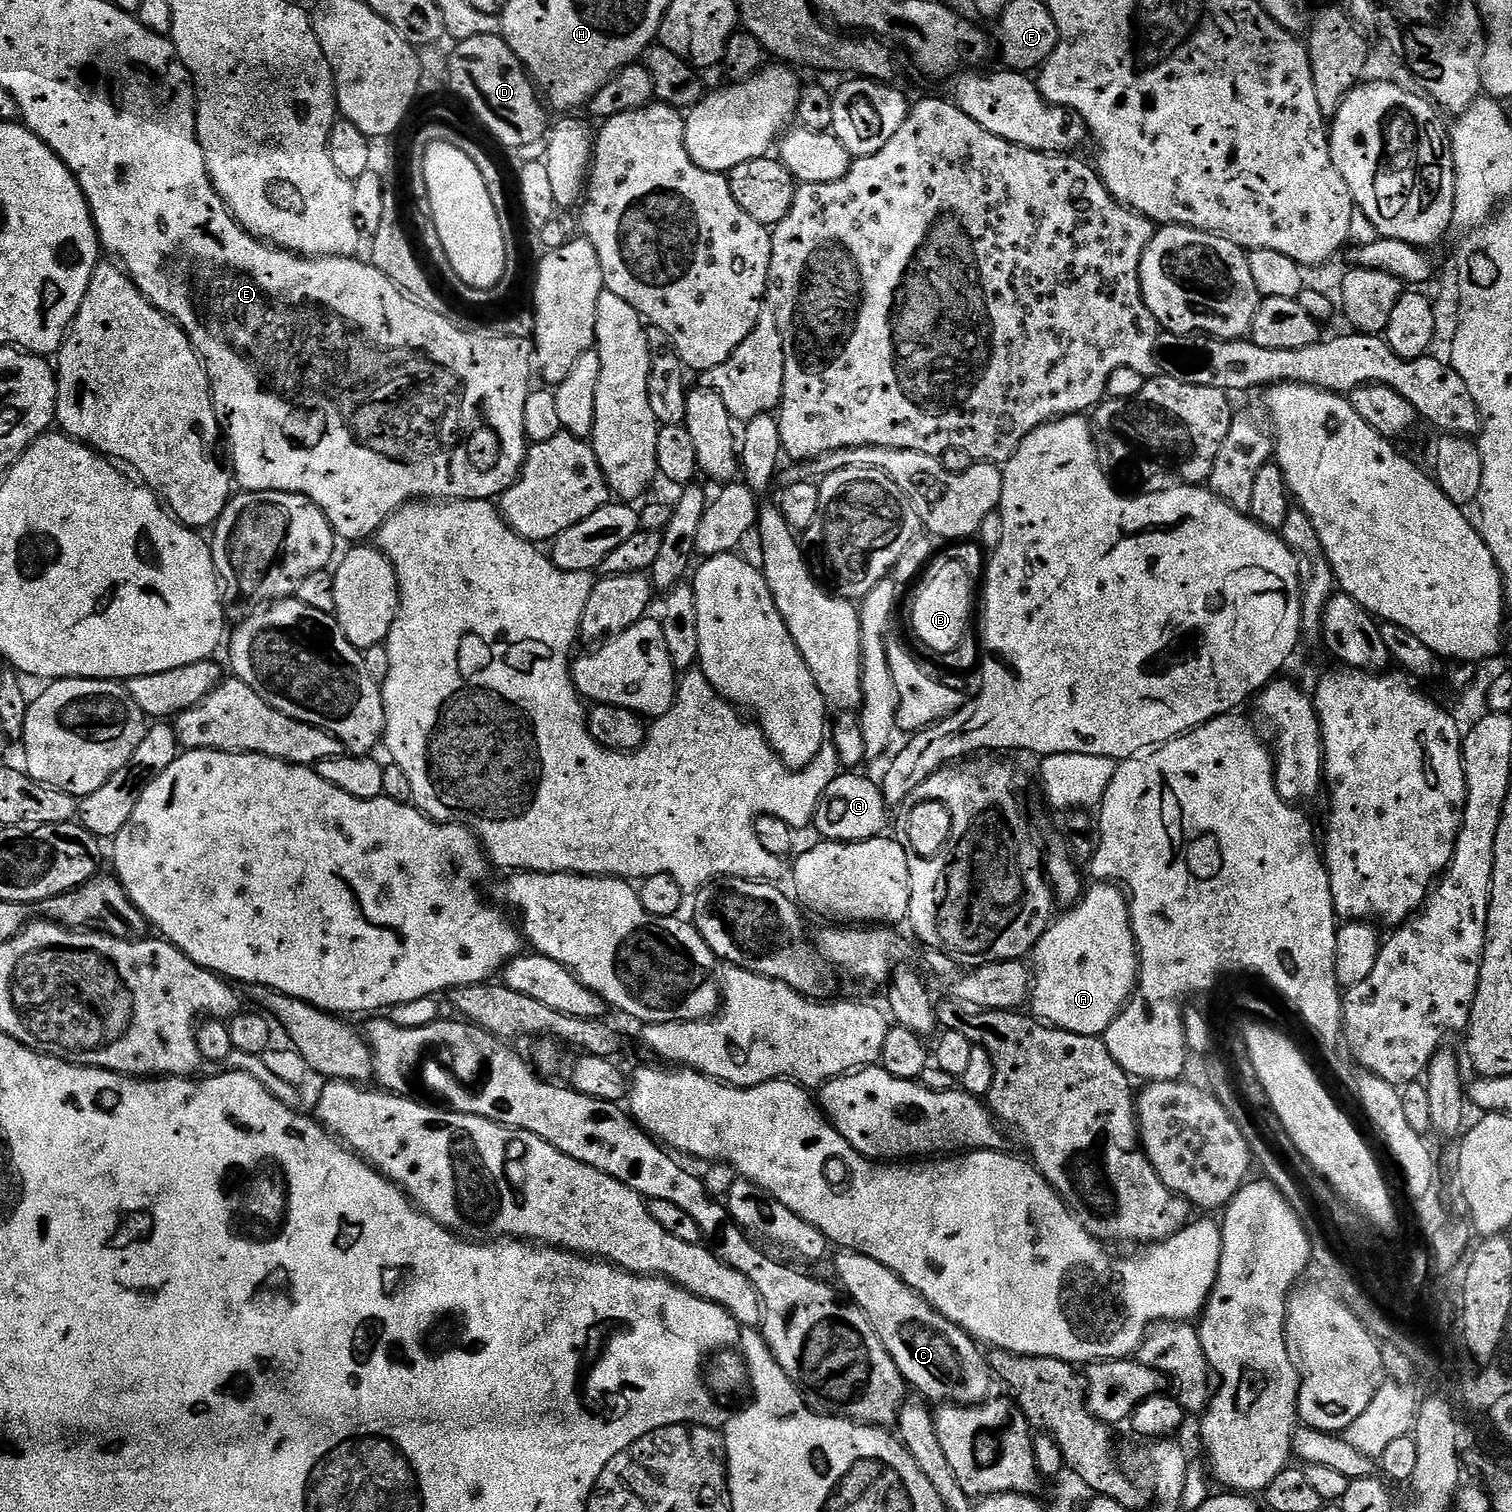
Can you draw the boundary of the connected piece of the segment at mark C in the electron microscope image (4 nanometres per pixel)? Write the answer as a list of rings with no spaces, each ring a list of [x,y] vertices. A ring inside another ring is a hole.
[[[847,1250],[839,1255],[836,1260],[839,1287],[846,1296],[848,1291],[847,1299],[863,1310],[866,1318],[870,1318],[878,1338],[882,1338],[882,1346],[886,1346],[890,1358],[894,1358],[904,1376],[905,1385],[912,1387],[913,1384],[925,1401],[937,1400],[935,1403],[940,1406],[983,1404],[993,1395],[992,1367],[988,1365],[987,1355],[977,1341],[933,1310],[930,1302],[906,1286],[898,1274],[874,1262],[874,1258]]]

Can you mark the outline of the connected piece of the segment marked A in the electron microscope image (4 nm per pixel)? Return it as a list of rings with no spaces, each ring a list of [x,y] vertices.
[[[1092,882],[1089,885],[1080,899],[1065,911],[1068,913],[1061,920],[1060,917],[1053,919],[1030,953],[1034,965],[1030,1012],[1035,1019],[1051,1027],[1083,1036],[1103,1037],[1138,987],[1140,952],[1136,948],[1132,909],[1125,889],[1112,882]]]

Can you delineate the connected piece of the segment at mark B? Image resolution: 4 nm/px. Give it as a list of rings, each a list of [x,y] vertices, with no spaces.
[[[943,554],[937,555],[924,569],[915,588],[916,597],[912,600],[912,628],[916,631],[917,638],[932,652],[951,654],[958,642],[962,642],[969,635],[968,619],[972,616],[972,576],[968,573],[967,566],[960,560],[951,560]]]

